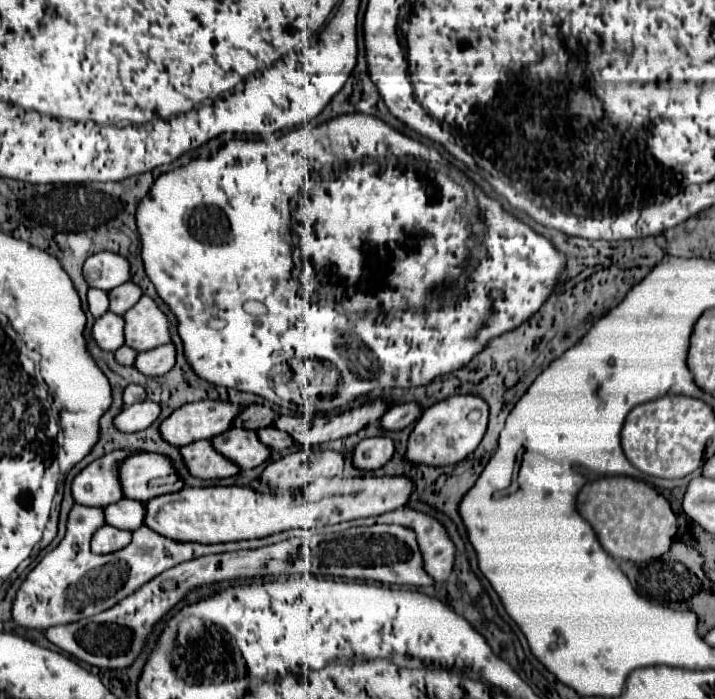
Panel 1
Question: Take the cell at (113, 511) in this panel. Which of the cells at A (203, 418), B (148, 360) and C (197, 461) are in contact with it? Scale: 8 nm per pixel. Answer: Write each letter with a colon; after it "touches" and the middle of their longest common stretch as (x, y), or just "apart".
A: apart
B: apart
C: apart

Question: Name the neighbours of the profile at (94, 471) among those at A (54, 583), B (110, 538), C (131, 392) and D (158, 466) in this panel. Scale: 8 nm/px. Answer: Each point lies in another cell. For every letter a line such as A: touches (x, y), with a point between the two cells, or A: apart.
A: touches (88, 505)
B: apart
C: apart
D: touches (119, 473)

